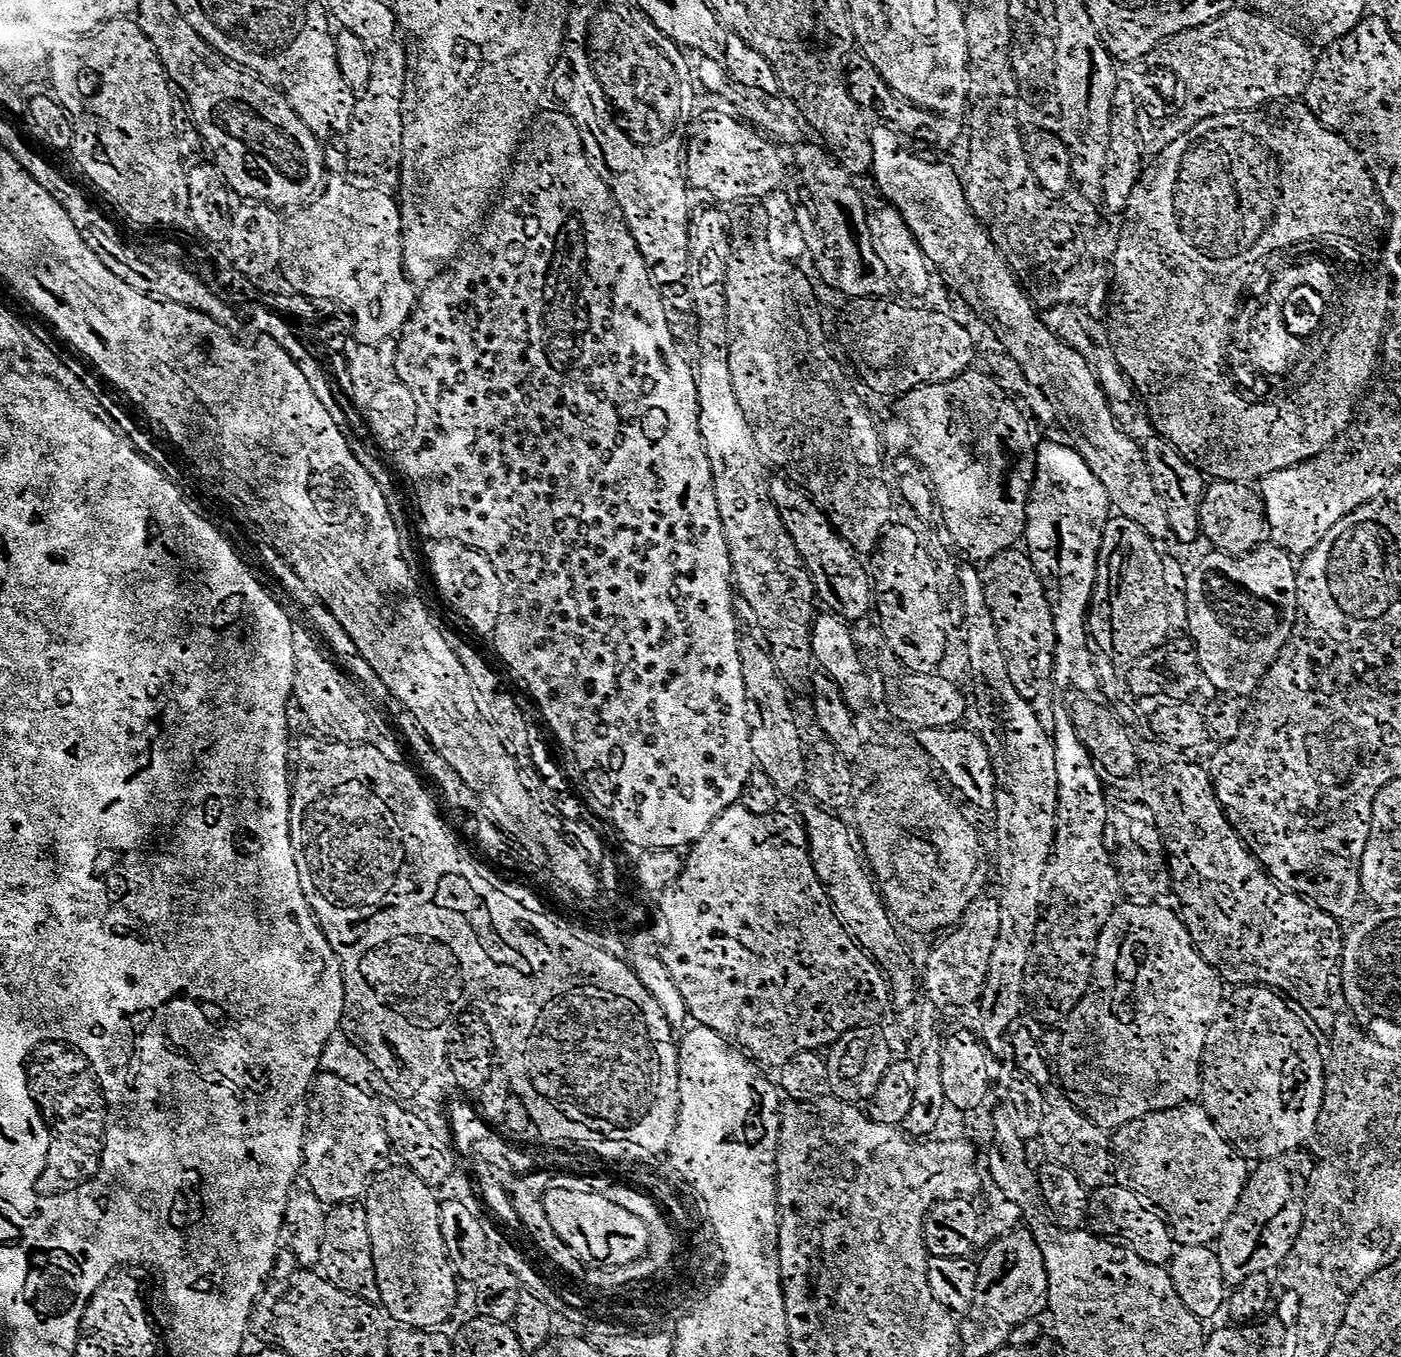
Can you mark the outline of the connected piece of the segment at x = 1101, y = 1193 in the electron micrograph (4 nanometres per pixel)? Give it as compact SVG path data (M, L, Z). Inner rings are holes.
M1117 1184L1112 1187L1098 1189L1093 1191L1088 1201L1088 1214L1093 1220L1094 1231L1097 1235L1103 1236L1103 1239L1112 1243L1122 1243L1132 1252L1138 1254L1146 1262L1160 1267L1169 1267L1173 1258L1176 1256L1177 1241L1175 1235L1171 1232L1171 1224L1168 1216L1164 1215L1161 1208L1156 1205L1147 1204L1133 1189L1129 1187L1122 1188L1123 1185Z

